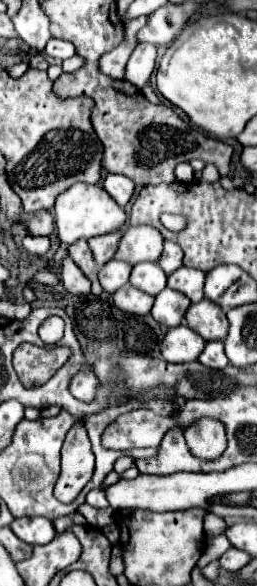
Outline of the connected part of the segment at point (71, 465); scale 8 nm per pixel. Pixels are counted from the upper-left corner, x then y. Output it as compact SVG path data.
M75 425L61 448L61 471L55 483L55 497L63 503L71 503L91 479L93 463L95 455L91 453L87 433L81 425Z

